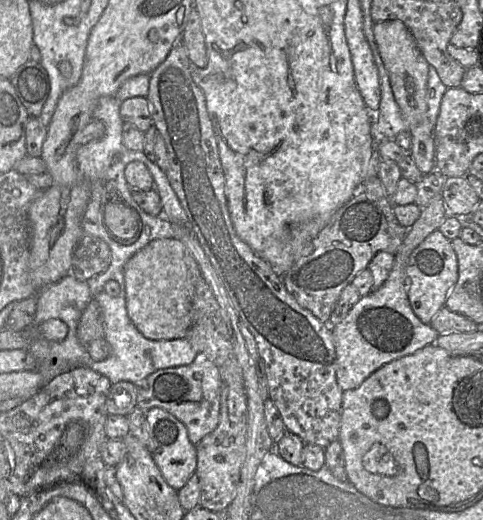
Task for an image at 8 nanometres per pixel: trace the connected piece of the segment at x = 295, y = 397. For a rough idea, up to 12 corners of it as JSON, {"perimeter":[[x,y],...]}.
{"perimeter":[[180,39],[149,75],[165,174],[286,430],[339,440],[331,327],[237,235]]}

